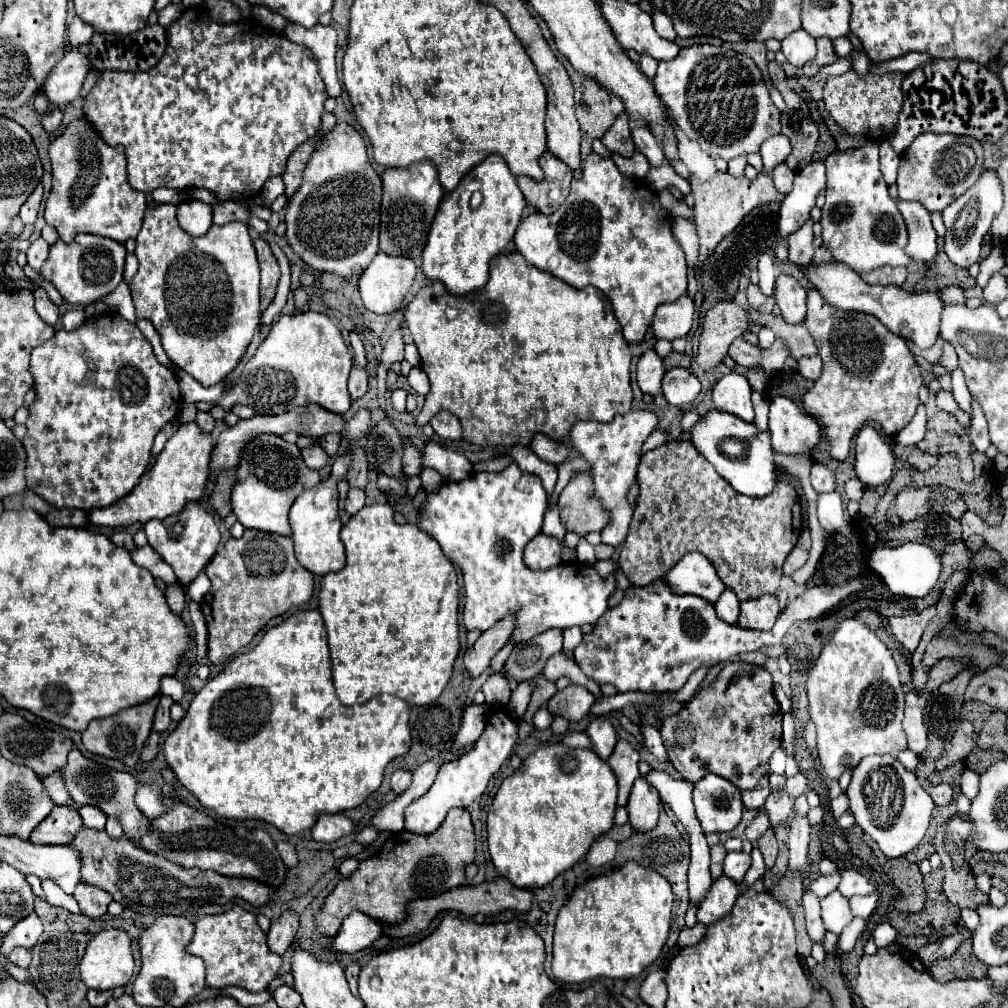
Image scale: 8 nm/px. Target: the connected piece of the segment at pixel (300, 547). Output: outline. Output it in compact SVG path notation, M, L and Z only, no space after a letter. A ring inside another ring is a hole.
M351 451L338 456L329 477L323 479L317 487L303 491L295 499L295 503L291 505L291 511L289 511L289 523L291 523L291 531L293 531L291 539L295 543L295 555L297 555L299 563L315 575L339 571L345 565L345 549L339 539L341 521L339 521L339 507L337 507L337 503L339 503L337 485L341 479L345 479L351 463L353 463Z

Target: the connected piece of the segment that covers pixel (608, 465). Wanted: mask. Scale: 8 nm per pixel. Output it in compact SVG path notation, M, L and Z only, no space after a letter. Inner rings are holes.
M635 409L625 415L615 415L611 423L597 421L577 421L571 427L569 443L571 447L589 463L589 475L593 479L593 497L601 503L603 511L609 515L607 525L601 529L601 541L611 547L619 547L633 519L633 505L629 501L629 491L637 481L637 465L641 461L641 447L647 437L657 429L659 417L651 409Z

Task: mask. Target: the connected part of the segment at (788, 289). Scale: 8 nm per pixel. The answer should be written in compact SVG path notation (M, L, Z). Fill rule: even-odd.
M791 275L777 277L775 299L781 309L781 317L787 323L801 323L805 319L807 289L803 289L795 277L791 277Z

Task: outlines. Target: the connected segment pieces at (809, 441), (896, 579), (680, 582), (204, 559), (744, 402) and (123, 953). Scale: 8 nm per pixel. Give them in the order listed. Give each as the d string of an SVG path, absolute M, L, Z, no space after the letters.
M771 401L769 431L771 445L779 453L811 453L821 439L817 421L793 401Z
M905 543L901 547L883 547L875 549L871 553L869 565L875 573L881 575L883 583L893 591L893 595L903 595L903 597L925 597L937 583L939 571L941 571L941 559L939 555L929 549L927 545L921 543Z
M701 553L685 555L673 569L667 571L665 581L675 593L693 593L715 603L725 591L715 567Z
M191 503L191 507L167 517L167 519L153 519L145 525L145 535L149 539L149 545L163 557L165 563L169 563L179 579L181 585L189 585L211 561L211 557L217 551L217 545L221 541L219 527L213 519L213 515L203 509L199 503Z
M731 371L721 377L713 387L713 405L717 411L731 413L747 423L753 421L753 405L751 405L751 385L747 377Z
M105 929L87 943L85 955L79 963L81 979L87 985L87 989L107 991L107 989L115 989L115 987L123 987L133 977L135 963L133 963L129 945L131 945L131 939L127 937L127 933L123 933L119 929Z

